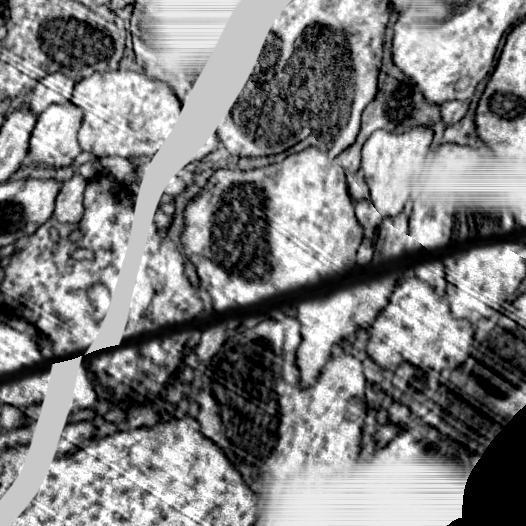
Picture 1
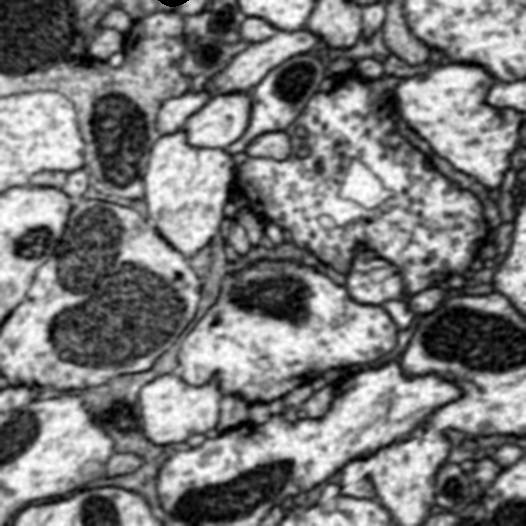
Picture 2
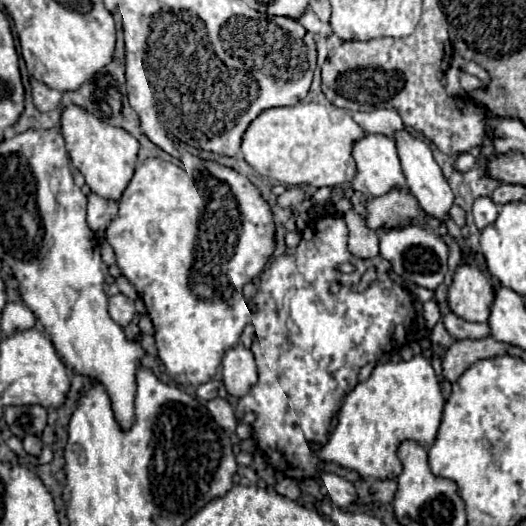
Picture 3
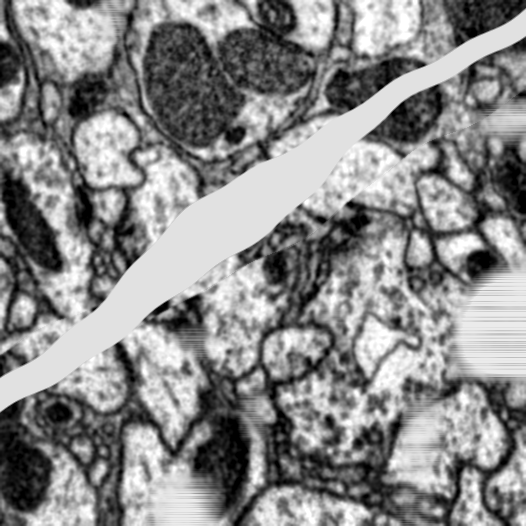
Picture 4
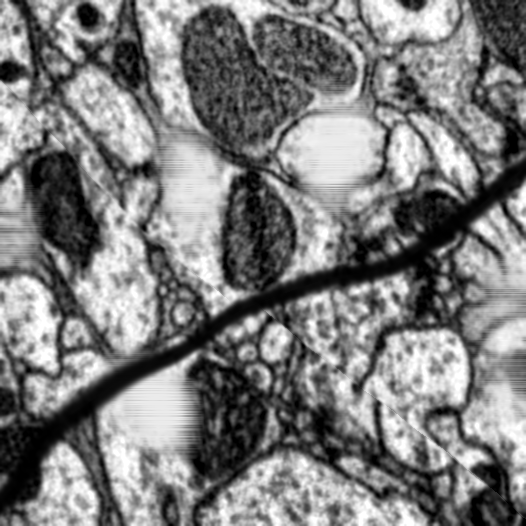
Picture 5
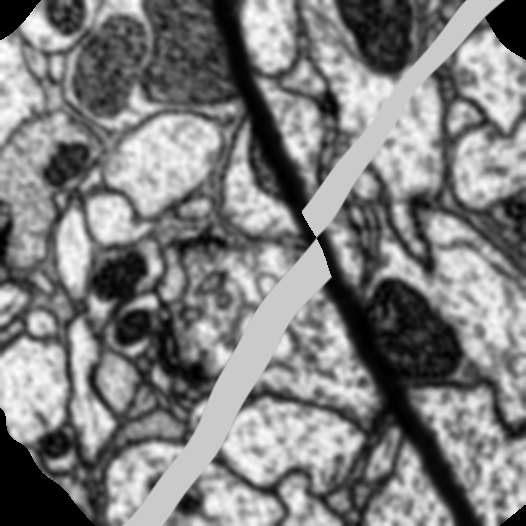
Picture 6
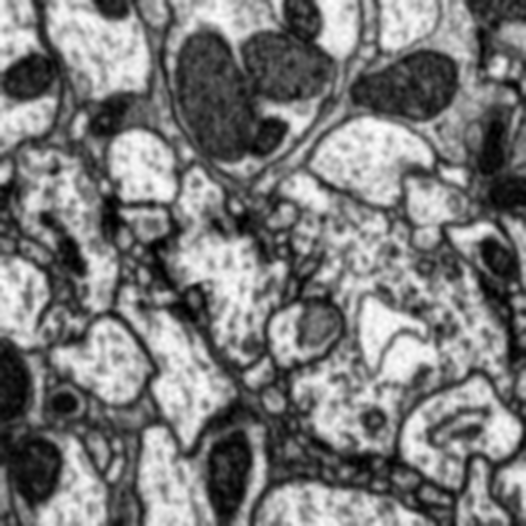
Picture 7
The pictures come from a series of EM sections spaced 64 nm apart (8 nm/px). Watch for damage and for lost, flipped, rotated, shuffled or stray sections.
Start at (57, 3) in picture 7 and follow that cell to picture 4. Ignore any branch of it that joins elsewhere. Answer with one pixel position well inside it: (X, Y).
(58, 4)

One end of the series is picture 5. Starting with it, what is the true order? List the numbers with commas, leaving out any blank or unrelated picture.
5, 6, 3, 1, 2, 4, 7

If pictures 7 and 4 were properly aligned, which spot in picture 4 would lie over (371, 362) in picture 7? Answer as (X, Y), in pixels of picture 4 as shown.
(366, 378)

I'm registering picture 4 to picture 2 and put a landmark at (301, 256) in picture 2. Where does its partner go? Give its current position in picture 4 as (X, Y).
(310, 286)

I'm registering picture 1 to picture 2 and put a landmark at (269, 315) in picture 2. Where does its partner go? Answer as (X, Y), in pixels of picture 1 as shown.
(259, 239)

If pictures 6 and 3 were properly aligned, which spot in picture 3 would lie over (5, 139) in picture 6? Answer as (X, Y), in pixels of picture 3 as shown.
(392, 33)

